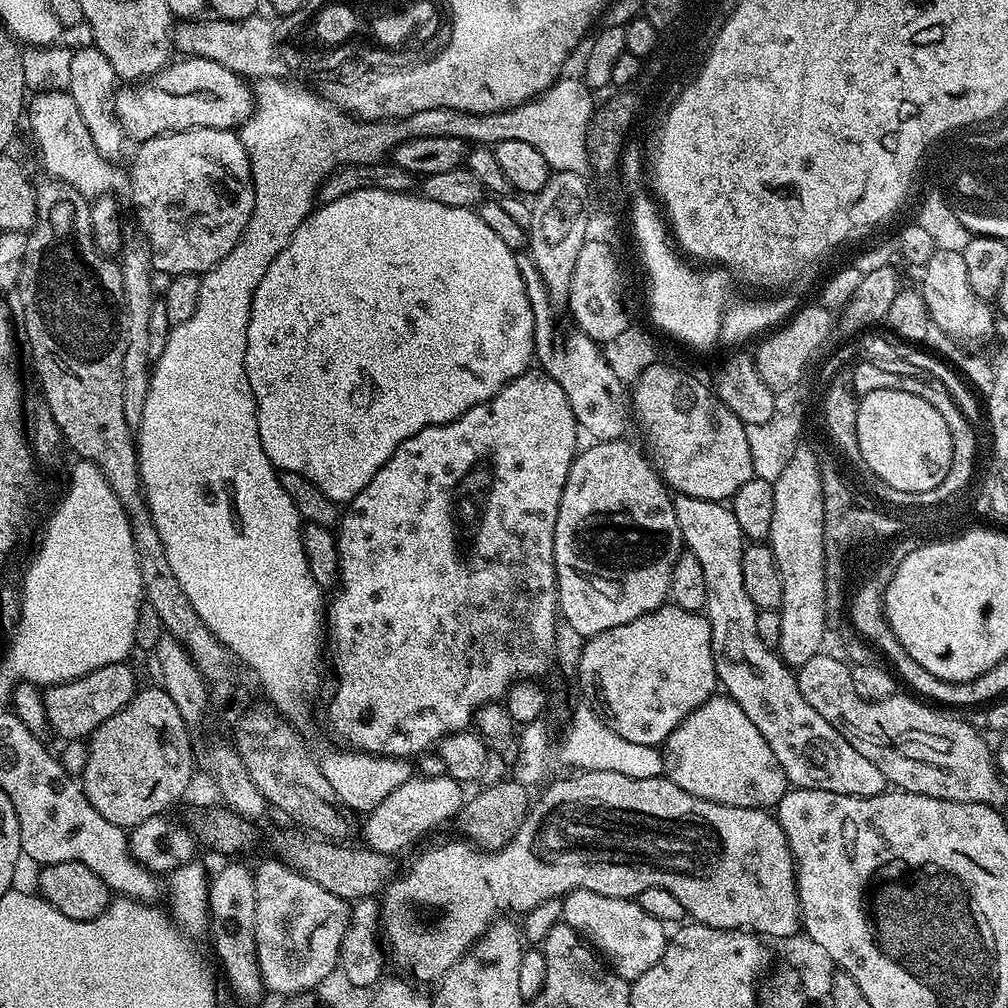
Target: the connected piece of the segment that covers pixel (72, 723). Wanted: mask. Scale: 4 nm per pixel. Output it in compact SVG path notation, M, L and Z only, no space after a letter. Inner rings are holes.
M121 662L102 666L82 678L51 685L44 692L49 729L53 733L57 732L61 741L83 740L91 736L93 730L110 718L110 714L118 714L118 710L122 710L136 697L138 683L130 665Z

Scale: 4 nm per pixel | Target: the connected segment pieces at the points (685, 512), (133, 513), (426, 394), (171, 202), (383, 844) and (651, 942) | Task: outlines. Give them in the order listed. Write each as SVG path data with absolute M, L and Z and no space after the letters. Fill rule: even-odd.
M677 495L676 517L678 530L684 540L687 551L698 558L702 566L702 574L706 577L706 606L704 612L710 622L712 635L712 653L719 687L738 706L742 706L742 714L758 726L758 734L766 738L766 746L774 750L774 758L782 766L789 785L793 788L813 788L826 790L834 794L850 794L851 796L876 796L885 791L886 783L881 771L867 758L862 758L851 745L849 737L840 733L837 725L830 723L802 698L802 690L798 690L796 672L789 668L773 649L767 648L758 638L758 609L750 602L750 594L746 594L746 585L742 582L742 554L746 538L742 534L742 526L738 526L738 518L734 518L731 507L714 500L690 498Z
M43 178L36 180L36 226L27 233L25 260L18 275L15 295L20 295L20 312L24 315L24 332L28 335L28 348L32 351L32 364L36 367L36 376L40 379L40 388L44 391L43 403L60 430L65 445L68 444L81 460L88 460L110 482L110 490L122 502L128 515L134 546L138 554L138 570L142 574L144 599L154 606L162 626L190 654L194 666L204 676L211 695L224 704L236 700L235 655L220 643L218 637L198 618L198 610L190 606L186 590L182 590L178 578L174 578L174 569L170 567L170 558L166 558L166 546L152 520L152 511L144 499L140 482L140 461L134 445L134 432L126 422L122 410L122 358L126 354L127 335L124 331L124 314L128 307L126 290L122 286L122 270L115 259L104 256L92 237L90 222L90 200L80 194L66 182Z
M363 188L362 190L354 190L329 204L320 204L296 227L288 245L278 254L278 258L274 258L274 262L270 262L266 274L262 274L262 282L258 282L258 290L254 290L254 298L250 306L250 322L246 330L244 369L246 370L246 378L250 378L250 390L256 399L256 417L258 418L258 434L262 442L262 450L266 450L266 458L270 458L273 468L280 472L302 474L302 478L316 484L318 490L322 490L322 494L326 494L326 498L337 502L347 502L353 500L365 488L370 482L370 478L374 478L374 474L378 474L380 467L392 457L394 450L398 450L398 446L402 442L406 442L406 438L410 438L435 424L448 424L452 420L458 419L466 410L488 401L514 378L529 371L530 362L533 363L534 357L533 310L530 306L529 296L526 294L524 279L520 276L520 271L516 265L516 256L513 249L508 248L506 242L502 242L502 238L498 238L498 234L494 234L494 230L490 230L490 226L486 226L486 222L482 222L479 211L471 208L442 206L442 202L426 200L420 194Z
M191 128L181 132L168 132L164 136L155 136L149 140L139 141L136 157L132 160L131 191L130 198L136 207L136 220L140 223L143 239L148 245L152 255L152 267L157 273L165 272L168 278L178 275L194 275L209 272L215 264L222 262L230 250L240 240L240 235L246 230L246 226L252 217L252 211L256 208L254 202L254 186L252 185L252 163L248 160L248 151L242 146L239 135L230 128Z
M447 774L413 775L412 779L402 782L398 790L386 794L386 798L382 798L382 802L378 802L378 806L367 813L363 843L372 851L391 857L395 852L402 851L407 844L414 843L423 832L446 823L451 816L453 819L466 803L463 790L461 782Z
M579 888L563 897L562 903L564 906L563 923L569 924L607 961L612 971L618 973L624 980L629 982L637 980L642 974L646 974L646 970L650 970L650 966L654 966L654 962L658 962L658 958L662 958L670 939L669 933L665 925L661 924L658 918L650 918L650 914L646 914L646 910L642 910L642 906L638 906L635 899L619 900Z

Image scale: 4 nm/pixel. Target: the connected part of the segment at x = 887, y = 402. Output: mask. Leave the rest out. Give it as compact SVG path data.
M874 390L874 394L866 394L859 397L858 406L858 450L860 458L863 460L863 467L871 473L873 477L886 483L894 490L904 491L907 494L923 494L926 490L934 490L942 482L942 478L946 478L946 474L950 470L950 462L952 461L952 439L950 438L950 430L946 426L942 414L938 414L938 410L934 410L934 406L930 406L930 402L926 402L922 398L918 398L914 394L906 394L902 390Z

